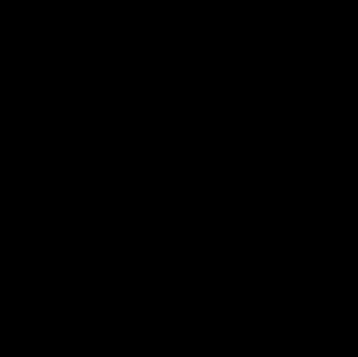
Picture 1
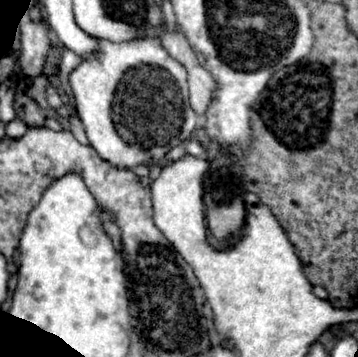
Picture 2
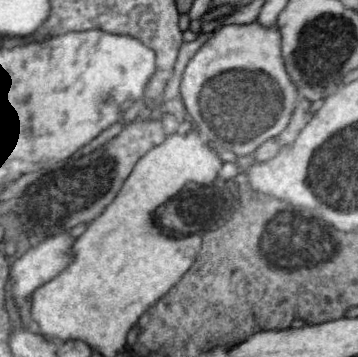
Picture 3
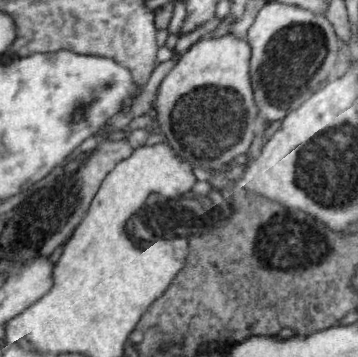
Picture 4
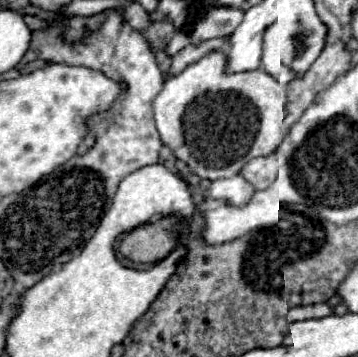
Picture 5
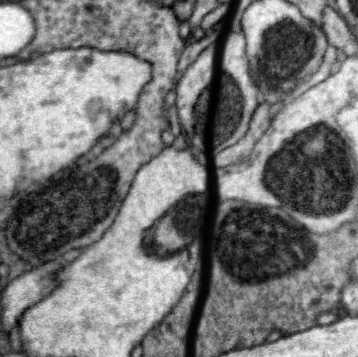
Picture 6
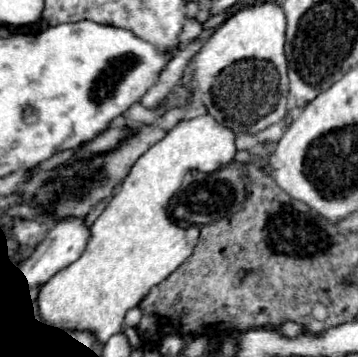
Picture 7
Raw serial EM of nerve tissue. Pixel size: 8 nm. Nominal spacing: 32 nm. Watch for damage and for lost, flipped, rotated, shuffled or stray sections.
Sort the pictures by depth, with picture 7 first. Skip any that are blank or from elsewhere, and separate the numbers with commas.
7, 4, 3, 6, 2, 5

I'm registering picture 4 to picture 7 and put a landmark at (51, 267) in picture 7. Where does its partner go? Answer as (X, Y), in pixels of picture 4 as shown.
(21, 301)

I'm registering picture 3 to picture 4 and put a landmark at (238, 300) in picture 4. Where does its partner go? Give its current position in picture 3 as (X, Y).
(247, 298)

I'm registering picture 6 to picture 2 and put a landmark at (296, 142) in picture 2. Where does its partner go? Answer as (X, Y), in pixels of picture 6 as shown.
(225, 256)

